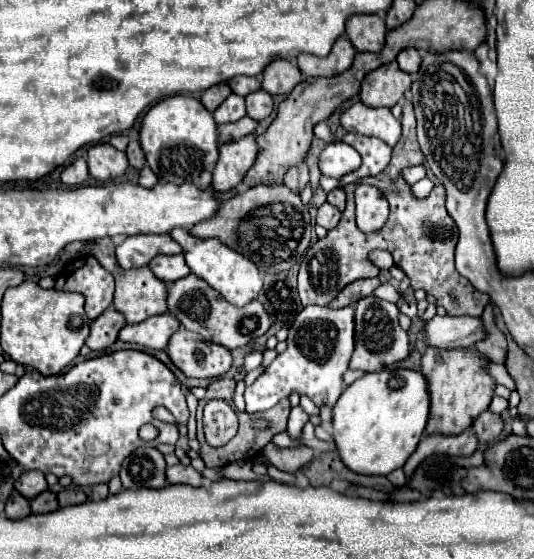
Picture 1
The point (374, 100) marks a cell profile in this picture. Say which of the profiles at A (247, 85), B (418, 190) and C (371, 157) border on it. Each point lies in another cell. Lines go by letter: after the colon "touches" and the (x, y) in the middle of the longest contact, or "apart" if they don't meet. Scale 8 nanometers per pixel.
A: apart
B: apart
C: apart

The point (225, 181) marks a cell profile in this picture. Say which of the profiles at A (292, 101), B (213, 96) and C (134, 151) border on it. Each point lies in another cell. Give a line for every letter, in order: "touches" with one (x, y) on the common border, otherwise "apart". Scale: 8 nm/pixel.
A: touches (254, 161)
B: apart
C: apart

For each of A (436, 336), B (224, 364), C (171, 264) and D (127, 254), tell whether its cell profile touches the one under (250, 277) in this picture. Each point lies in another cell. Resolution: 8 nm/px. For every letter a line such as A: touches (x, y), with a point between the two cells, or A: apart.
A: apart
B: apart
C: touches (186, 263)
D: touches (176, 241)

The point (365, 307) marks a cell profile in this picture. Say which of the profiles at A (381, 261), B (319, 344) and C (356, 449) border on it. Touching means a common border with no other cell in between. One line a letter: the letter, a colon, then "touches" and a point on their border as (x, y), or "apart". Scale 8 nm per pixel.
A: apart
B: touches (353, 336)
C: touches (381, 369)

